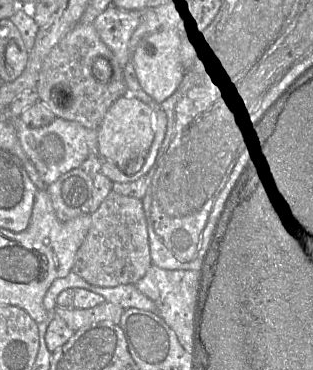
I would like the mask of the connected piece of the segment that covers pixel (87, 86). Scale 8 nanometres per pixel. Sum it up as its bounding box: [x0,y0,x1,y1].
[35,22,128,129]

